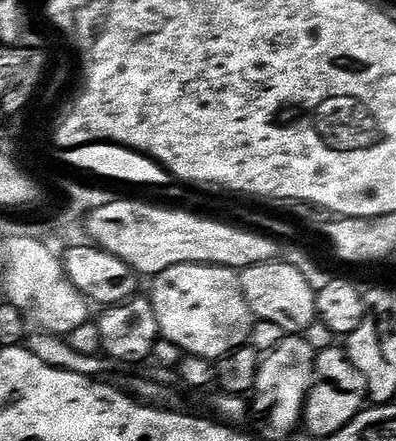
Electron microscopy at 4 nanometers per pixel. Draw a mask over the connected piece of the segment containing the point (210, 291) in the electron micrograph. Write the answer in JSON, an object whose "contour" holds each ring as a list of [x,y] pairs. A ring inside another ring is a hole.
{"contour":[[[180,264],[164,272],[153,275],[154,287],[148,291],[148,297],[156,312],[158,332],[172,344],[182,349],[183,355],[191,354],[201,358],[217,360],[230,354],[236,348],[251,341],[251,327],[256,319],[238,286],[239,275],[227,266],[205,266],[204,264]]]}

